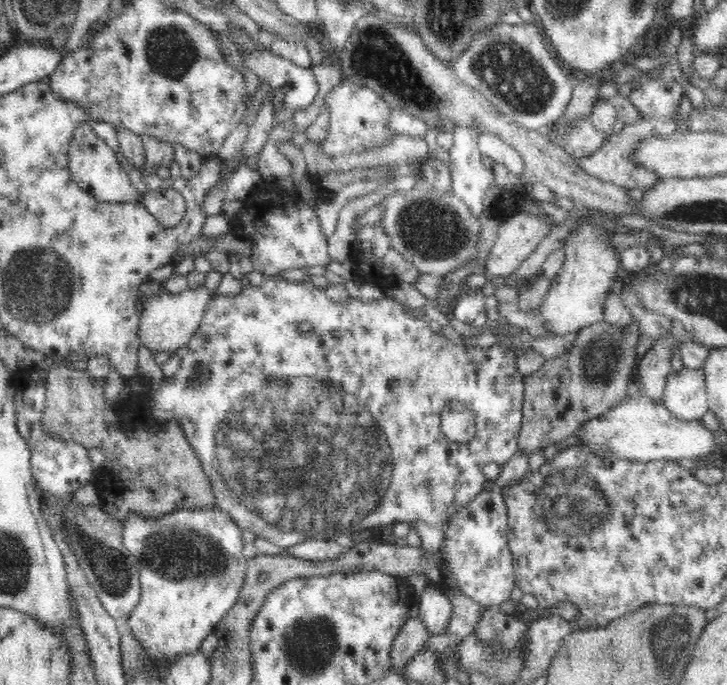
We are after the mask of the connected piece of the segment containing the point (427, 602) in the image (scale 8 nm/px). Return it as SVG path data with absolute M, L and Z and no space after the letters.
M427 585L423 592L417 595L419 615L417 616L432 635L446 632L451 614L452 603L443 593L441 586L438 589Z

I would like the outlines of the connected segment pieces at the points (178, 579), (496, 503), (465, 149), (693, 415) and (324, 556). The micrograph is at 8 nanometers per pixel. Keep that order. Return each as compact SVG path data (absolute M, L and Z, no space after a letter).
M220 508L176 509L158 518L130 513L123 524L122 542L136 557L142 594L130 613L130 633L141 643L152 666L162 668L178 655L200 650L202 641L233 607L246 578L247 559L242 553L241 528Z
M497 489L480 492L470 504L454 513L448 519L445 538L439 546L445 560L443 584L457 586L484 608L509 600L515 587L515 572L506 532L506 506Z
M458 125L452 128L453 143L449 150L452 191L470 207L472 215L479 219L484 205L484 193L494 181L494 172L482 165L482 153L478 150L478 127Z
M683 368L666 378L665 392L660 402L668 408L672 415L685 422L702 420L704 413L709 410L708 396L705 386L705 373L703 370L689 370Z
M311 538L289 547L284 554L302 560L325 561L336 559L348 550L348 547L341 546L333 538Z

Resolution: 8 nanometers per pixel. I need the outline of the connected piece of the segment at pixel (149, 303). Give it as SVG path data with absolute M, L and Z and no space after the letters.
M205 285L198 286L195 295L188 293L179 296L162 287L154 298L143 300L143 312L138 318L140 344L145 344L154 356L158 350L167 351L170 358L175 351L183 351L198 330L206 308L208 308L208 302L213 299L214 295Z

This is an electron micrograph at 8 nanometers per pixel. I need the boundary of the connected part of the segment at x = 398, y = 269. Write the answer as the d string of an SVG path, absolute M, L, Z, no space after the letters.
M381 224L362 226L360 230L354 230L355 249L353 251L352 263L355 268L352 280L356 282L374 283L383 290L394 283L408 283L414 285L415 280L422 280L427 275L419 272L412 266L410 261L400 252L391 247L389 236L382 230Z

